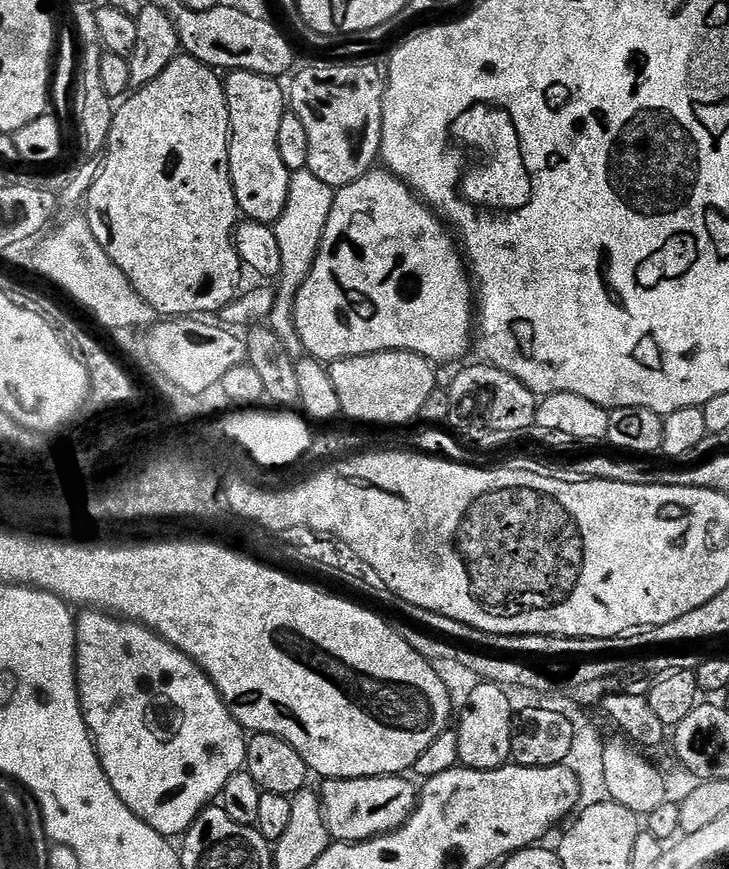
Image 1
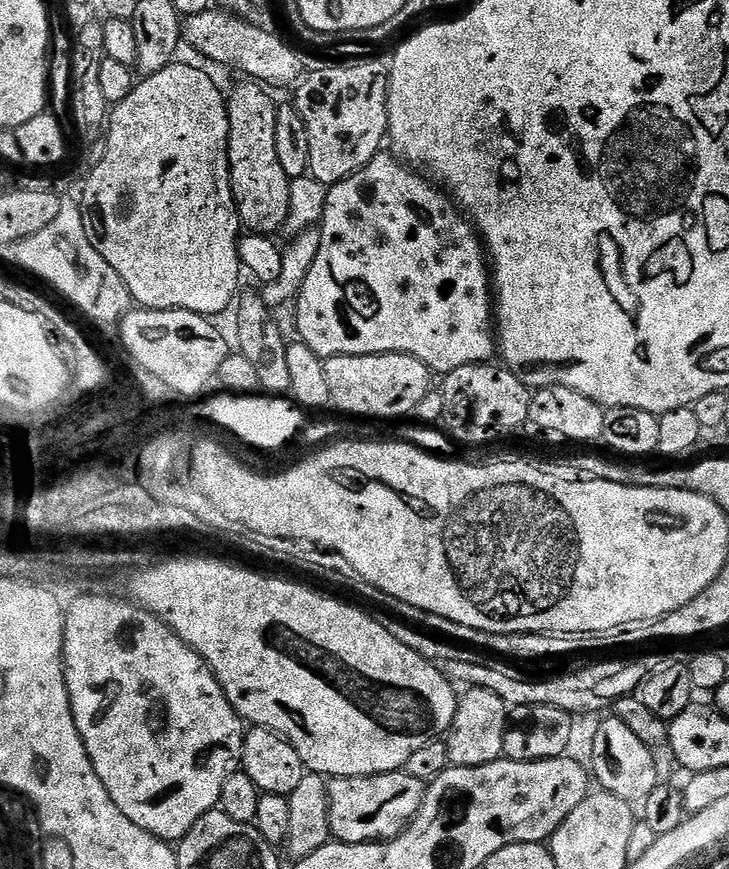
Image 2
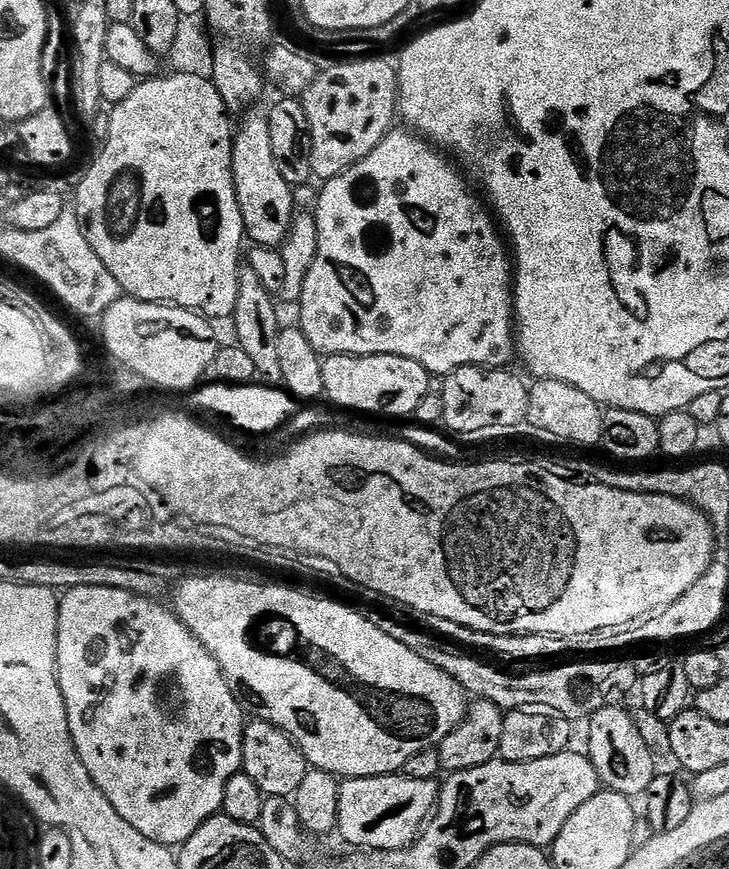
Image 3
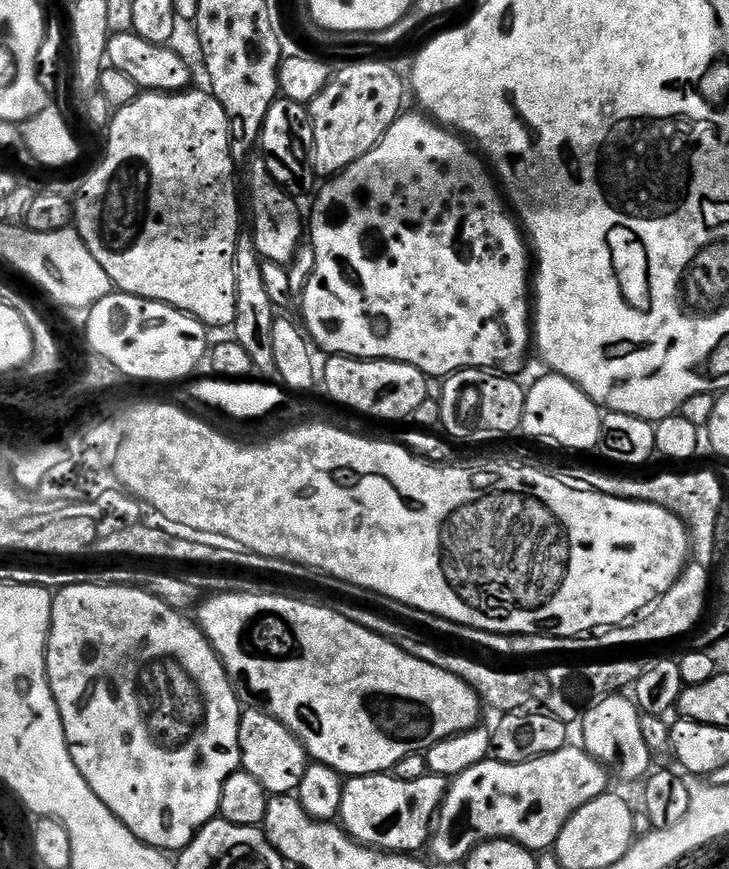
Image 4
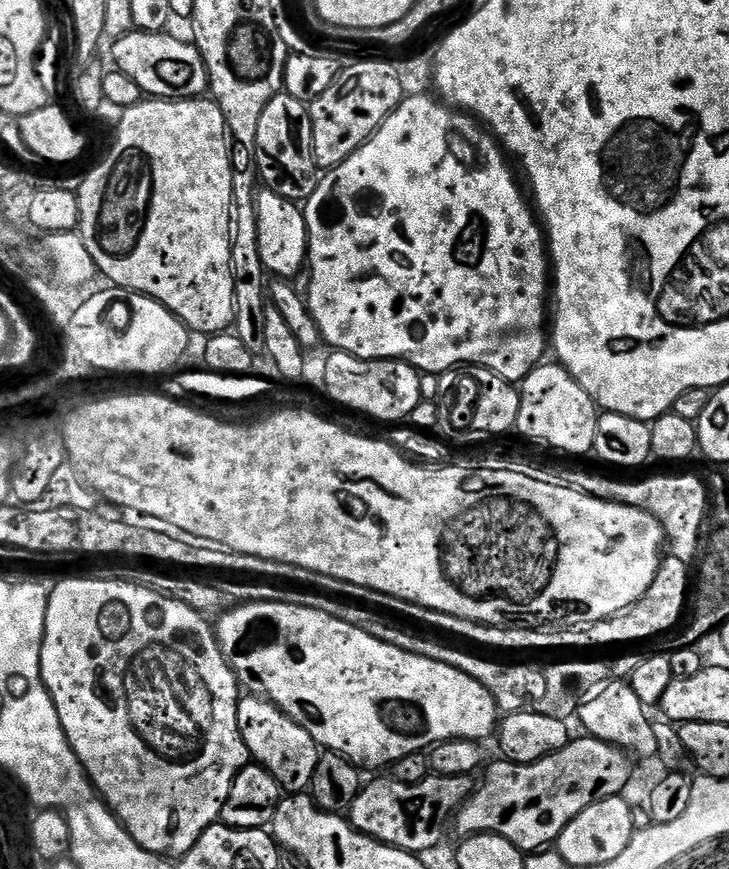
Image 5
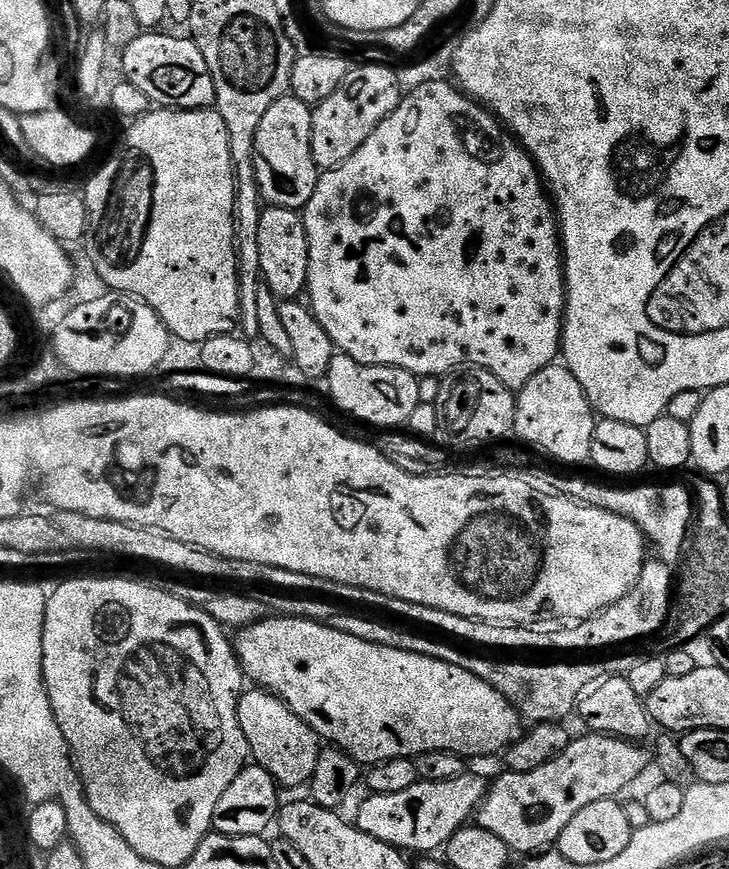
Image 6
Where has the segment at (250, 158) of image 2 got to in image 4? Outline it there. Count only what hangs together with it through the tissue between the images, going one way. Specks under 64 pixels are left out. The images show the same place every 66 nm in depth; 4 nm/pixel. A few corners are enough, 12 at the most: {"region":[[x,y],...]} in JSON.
{"region":[[263,159],[248,172],[261,261],[291,265],[306,236],[297,201]]}

